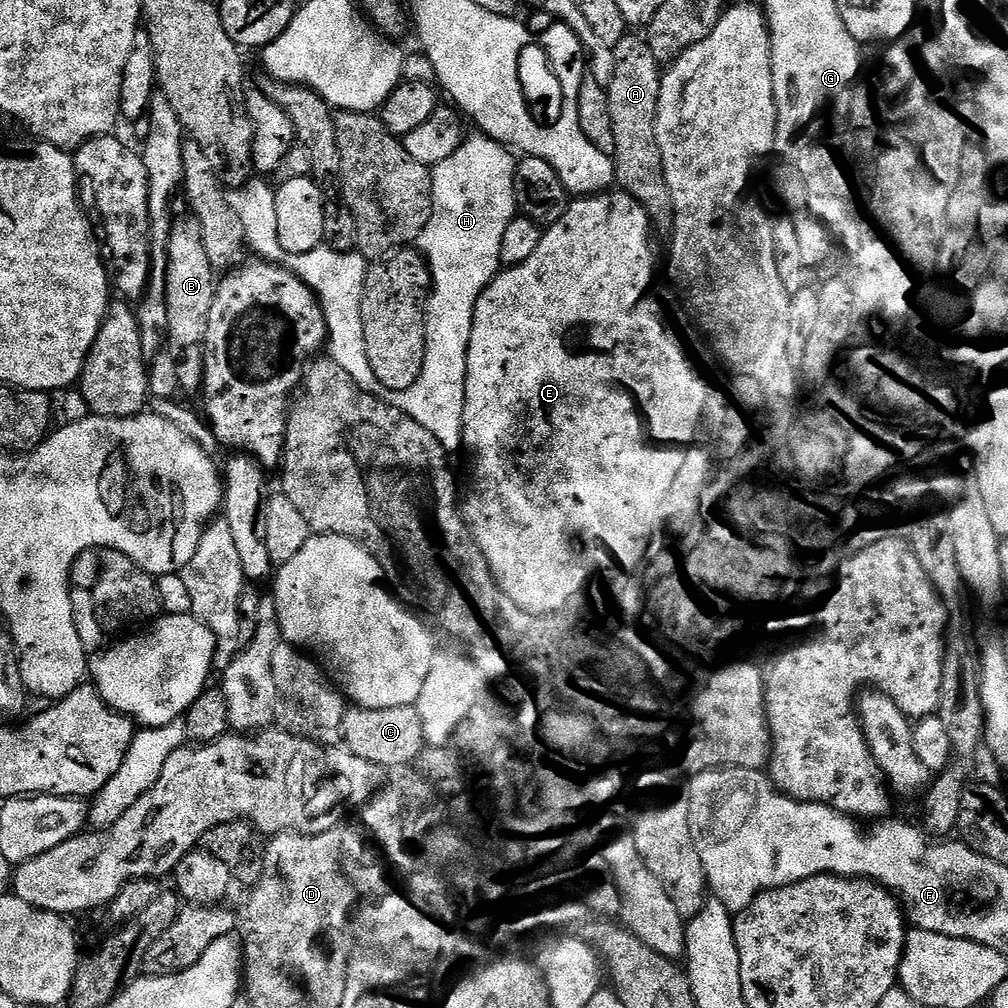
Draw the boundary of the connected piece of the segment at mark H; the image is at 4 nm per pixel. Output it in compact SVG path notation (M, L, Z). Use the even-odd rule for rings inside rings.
M475 134L476 136L469 135L465 139L463 146L450 158L446 158L446 162L442 162L439 166L432 168L432 217L430 222L426 222L424 231L420 234L418 241L419 251L422 253L425 260L428 261L428 268L432 271L432 290L430 293L430 323L428 324L428 346L426 348L426 358L424 359L424 369L418 378L418 382L414 382L414 386L410 386L410 390L402 390L396 392L384 387L378 380L378 376L374 372L372 364L366 347L365 340L365 324L364 324L364 294L365 282L368 277L368 270L370 267L369 259L357 250L354 252L340 252L336 251L328 245L320 245L314 250L307 251L306 254L294 255L288 252L281 246L278 240L278 210L276 202L275 189L268 186L262 178L253 178L249 180L243 187L229 193L228 201L238 214L239 222L242 224L244 238L248 243L249 249L257 257L268 260L273 264L279 264L280 267L286 267L291 270L295 276L299 277L301 281L308 288L311 288L315 294L320 297L320 304L323 306L324 317L328 324L328 354L329 357L338 362L338 366L349 374L350 378L354 379L355 384L362 390L366 390L372 396L376 396L379 400L386 401L387 404L392 404L398 410L402 410L406 414L410 414L410 418L414 418L414 422L422 422L422 426L426 426L426 430L430 430L430 434L434 434L434 438L438 438L438 442L442 442L442 446L449 454L456 454L456 451L461 451L464 443L464 391L466 390L466 362L468 361L468 351L470 350L470 330L474 326L474 310L476 303L481 294L486 290L486 286L495 278L501 271L502 265L500 262L500 251L502 250L502 238L506 235L506 226L510 226L510 222L516 215L518 215L518 205L516 202L516 166L518 163L517 157L504 145L499 144L498 141L492 140L491 137L483 134Z

